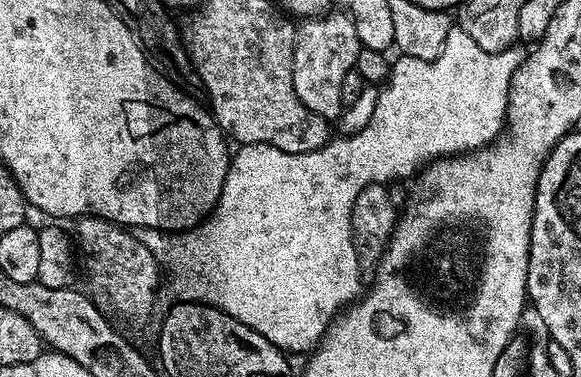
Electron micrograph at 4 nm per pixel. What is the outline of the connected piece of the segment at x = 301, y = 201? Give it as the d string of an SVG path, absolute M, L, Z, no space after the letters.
M453 25L438 58L422 61L418 57L400 55L397 63L395 60L391 64L370 121L353 135L329 138L326 146L310 153L286 153L274 145L261 143L237 146L216 208L207 219L188 231L139 228L140 239L160 262L167 284L168 281L176 284L172 291L173 300L198 303L200 287L206 285L200 277L204 277L204 281L206 277L240 277L240 316L236 319L254 329L254 333L262 333L266 341L285 353L311 352L333 319L362 294L352 232L352 210L358 193L372 183L388 185L391 179L419 176L436 159L478 151L499 139L508 118L510 83L524 62L525 54L525 48L520 45L504 51L482 49L482 45L478 45L463 27Z

